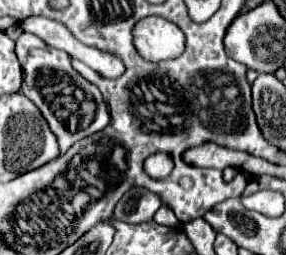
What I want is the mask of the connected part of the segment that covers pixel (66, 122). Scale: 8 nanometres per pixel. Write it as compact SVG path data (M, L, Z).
M21 33L17 39L17 57L25 73L25 89L21 89L21 93L39 107L57 137L61 153L67 153L73 143L101 131L109 123L109 107L103 101L101 91L71 67L71 57L65 51L49 49L49 45L33 33Z

